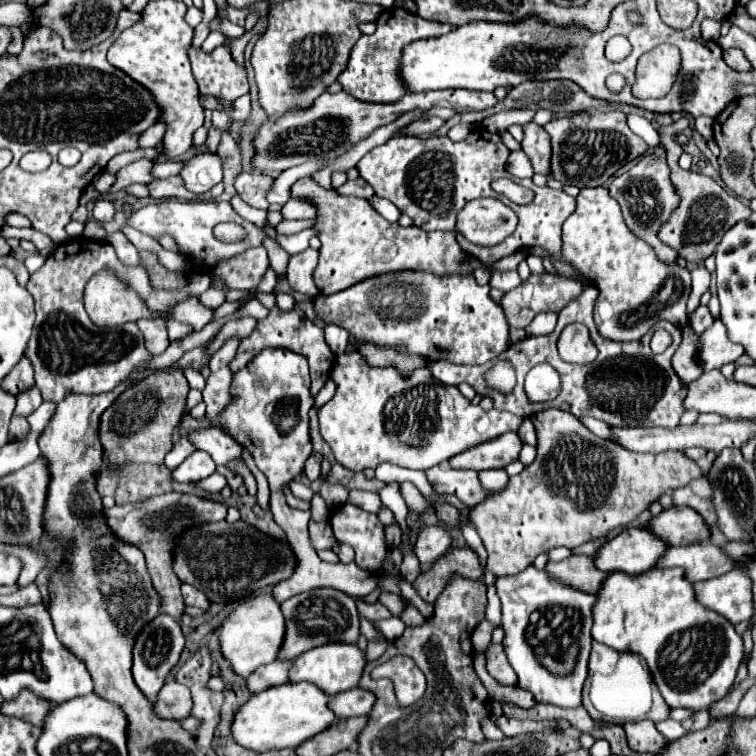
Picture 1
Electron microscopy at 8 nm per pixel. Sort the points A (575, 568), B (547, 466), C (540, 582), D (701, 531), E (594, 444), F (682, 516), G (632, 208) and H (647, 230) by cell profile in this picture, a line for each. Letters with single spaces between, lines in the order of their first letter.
A
B E
C
D F
G H

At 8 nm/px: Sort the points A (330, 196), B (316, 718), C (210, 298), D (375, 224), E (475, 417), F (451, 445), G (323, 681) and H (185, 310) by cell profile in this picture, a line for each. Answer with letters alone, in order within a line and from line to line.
A D
B
C
E F
G
H

